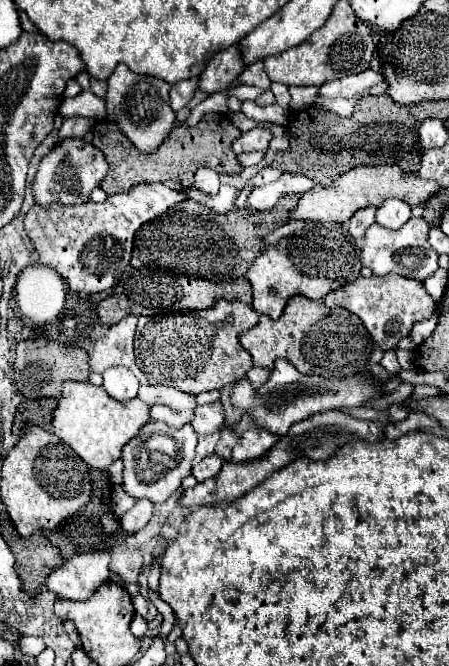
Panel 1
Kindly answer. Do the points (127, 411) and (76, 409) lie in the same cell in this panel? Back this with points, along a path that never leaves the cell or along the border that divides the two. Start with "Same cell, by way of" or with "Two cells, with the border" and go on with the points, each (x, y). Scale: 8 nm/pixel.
Same cell, by way of (102, 418)

